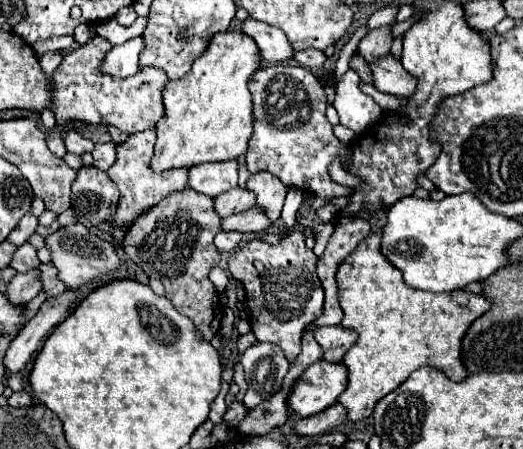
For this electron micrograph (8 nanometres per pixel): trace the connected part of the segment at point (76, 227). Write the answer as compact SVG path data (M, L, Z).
M71 224L55 230L53 234L45 236L45 246L51 250L51 264L57 268L57 278L71 290L87 284L87 282L99 282L105 272L117 270L119 268L119 256L115 254L113 246L99 238L93 236L87 226L83 224Z

